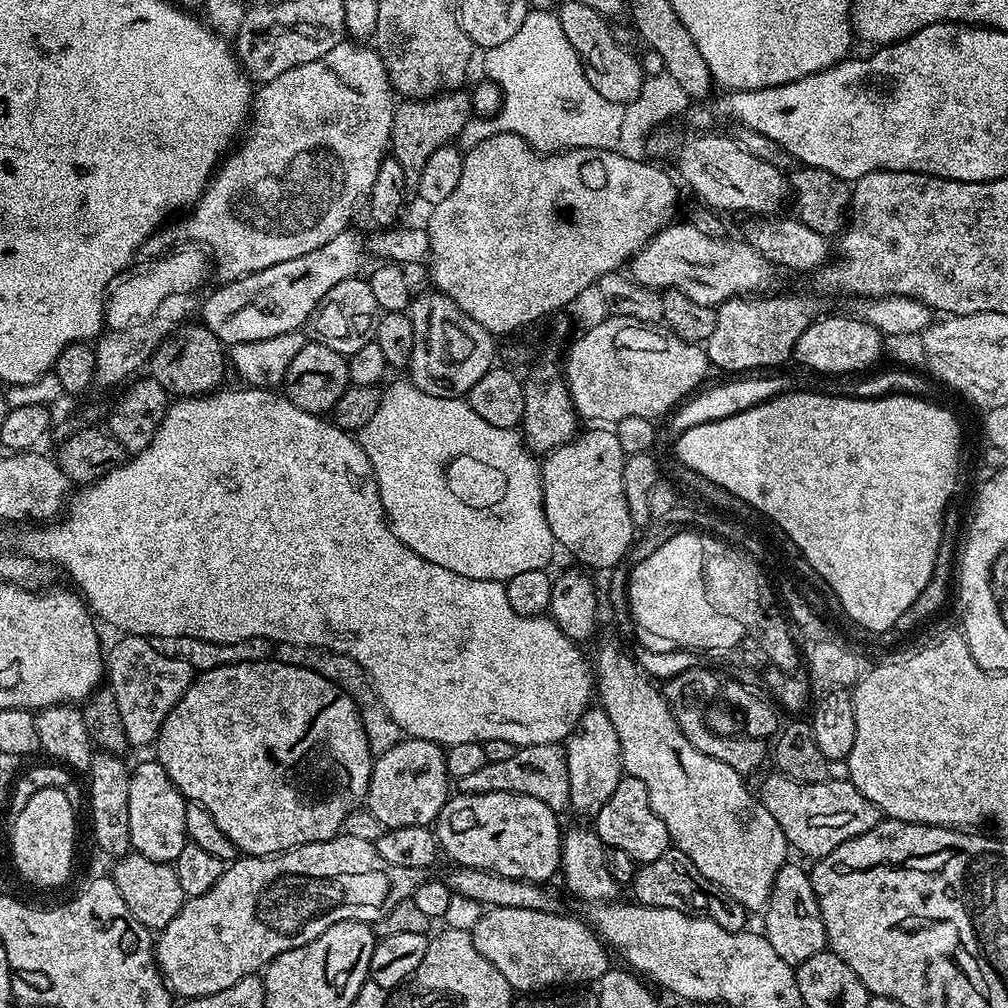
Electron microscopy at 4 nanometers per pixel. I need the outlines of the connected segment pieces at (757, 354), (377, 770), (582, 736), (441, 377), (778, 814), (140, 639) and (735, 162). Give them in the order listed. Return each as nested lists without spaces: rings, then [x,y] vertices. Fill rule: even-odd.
[[[753,294],[734,296],[716,308],[714,334],[706,341],[708,363],[728,374],[748,374],[753,370],[772,370],[775,364],[791,357],[796,339],[817,315],[816,308],[804,296]]]
[[[401,738],[392,749],[377,755],[372,766],[366,810],[374,818],[378,818],[378,822],[382,822],[385,829],[401,828],[402,826],[427,828],[435,825],[436,820],[440,817],[440,811],[444,809],[444,804],[450,799],[450,777],[444,753],[445,749],[441,745],[429,740]]]
[[[599,706],[585,709],[576,728],[566,742],[567,774],[570,776],[570,804],[575,812],[582,812],[588,818],[594,818],[606,804],[614,789],[624,775],[621,762],[621,742],[615,733],[610,716]]]
[[[427,290],[421,296],[417,295],[410,305],[410,315],[414,328],[414,346],[412,359],[407,365],[407,371],[412,371],[410,383],[418,390],[426,394],[434,394],[438,398],[464,398],[482,378],[494,366],[494,357],[497,355],[498,348],[494,343],[494,337],[491,332],[487,332],[474,318],[467,316],[446,294],[435,290]]]
[[[783,774],[768,776],[758,788],[758,798],[774,814],[774,822],[782,826],[782,834],[793,849],[804,856],[819,858],[838,850],[842,842],[858,834],[866,834],[882,819],[882,814],[854,787],[851,780],[831,780],[803,784]]]
[[[121,635],[106,652],[106,684],[111,688],[114,698],[118,698],[118,711],[122,713],[122,726],[126,726],[126,738],[133,749],[155,745],[158,734],[162,730],[162,722],[166,722],[166,714],[174,710],[178,698],[186,694],[194,679],[194,669],[190,662],[173,656],[167,651],[155,648],[153,641],[146,636]]]
[[[700,134],[697,140],[689,139],[680,148],[680,153],[674,158],[674,165],[680,171],[679,179],[689,184],[703,203],[717,213],[724,212],[752,212],[748,214],[776,214],[780,207],[790,196],[790,184],[785,173],[779,168],[770,166],[770,162],[762,162],[759,158],[754,158],[738,146],[738,142],[732,139],[731,135],[708,136],[712,134]]]

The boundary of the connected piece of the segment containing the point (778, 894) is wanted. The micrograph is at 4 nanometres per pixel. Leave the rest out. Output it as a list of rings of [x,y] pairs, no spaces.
[[[786,862],[778,870],[774,878],[774,886],[770,890],[770,898],[763,909],[764,928],[762,935],[774,946],[774,951],[782,962],[793,966],[806,962],[806,958],[814,958],[814,954],[825,951],[828,935],[822,922],[822,910],[818,906],[818,898],[814,894],[812,877],[793,862]]]

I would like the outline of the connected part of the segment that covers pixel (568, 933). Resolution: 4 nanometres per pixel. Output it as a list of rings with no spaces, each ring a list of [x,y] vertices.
[[[488,908],[470,928],[472,941],[486,958],[510,982],[513,990],[520,994],[540,994],[552,990],[555,984],[564,984],[569,980],[572,986],[588,986],[596,982],[605,972],[609,971],[609,949],[604,940],[583,919],[571,920],[565,914],[555,912],[539,912],[538,910],[518,910],[517,908]]]

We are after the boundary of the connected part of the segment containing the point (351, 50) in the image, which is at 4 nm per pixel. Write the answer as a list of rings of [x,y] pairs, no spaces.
[[[360,42],[338,43],[334,46],[334,50],[330,50],[330,54],[322,54],[322,58],[314,58],[314,62],[302,62],[302,66],[294,66],[294,70],[286,70],[286,74],[278,74],[278,78],[263,81],[254,92],[246,135],[221,159],[208,185],[204,187],[204,193],[200,195],[200,201],[192,205],[190,211],[183,217],[185,220],[180,224],[181,234],[189,236],[192,239],[189,241],[207,249],[211,263],[214,265],[215,275],[217,272],[221,276],[219,279],[224,282],[237,280],[238,277],[251,272],[266,270],[266,266],[278,266],[278,262],[290,262],[290,258],[302,258],[302,254],[310,254],[310,250],[318,250],[318,246],[326,246],[330,238],[342,234],[351,225],[348,223],[351,222],[356,207],[359,204],[361,207],[362,202],[367,201],[374,186],[374,178],[378,178],[378,166],[382,166],[384,157],[389,155],[394,111],[392,96],[394,97],[394,89],[375,47],[365,46]]]

